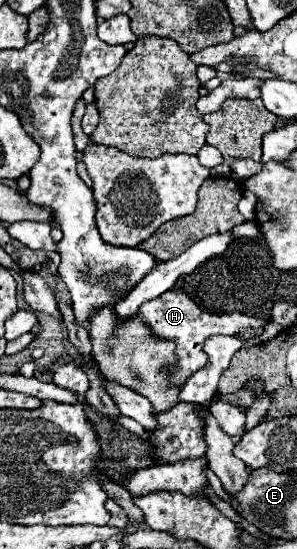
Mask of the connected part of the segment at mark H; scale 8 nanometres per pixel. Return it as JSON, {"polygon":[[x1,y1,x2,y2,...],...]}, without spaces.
{"polygon":[[167,291,163,295,159,295,157,299,151,299,147,303,143,303,137,311,139,319,151,329,153,337,157,339,167,339,175,343,175,355,177,361,167,365,167,373,169,373,169,381,175,387,185,385,187,377,191,377,195,371,203,369,203,365,207,365,207,353,203,351,203,343,207,337,211,335,235,335,245,327,263,327,267,325,263,319,257,317,249,317,249,315,241,315,241,313,229,313,229,315,211,315,207,311,201,311,183,291]]}

